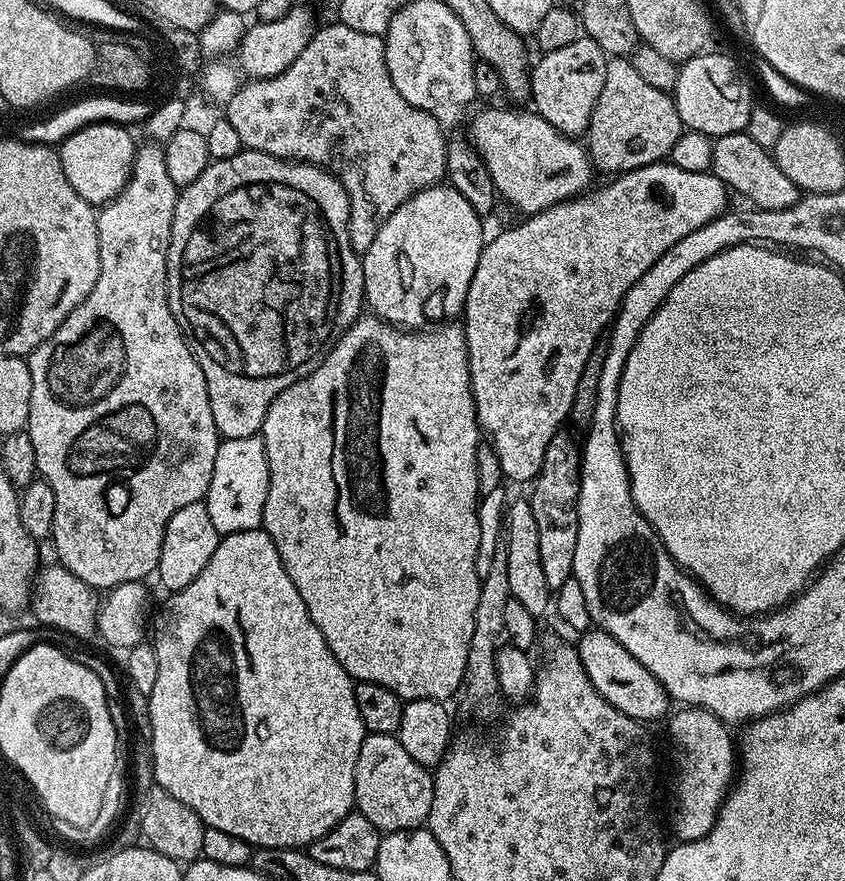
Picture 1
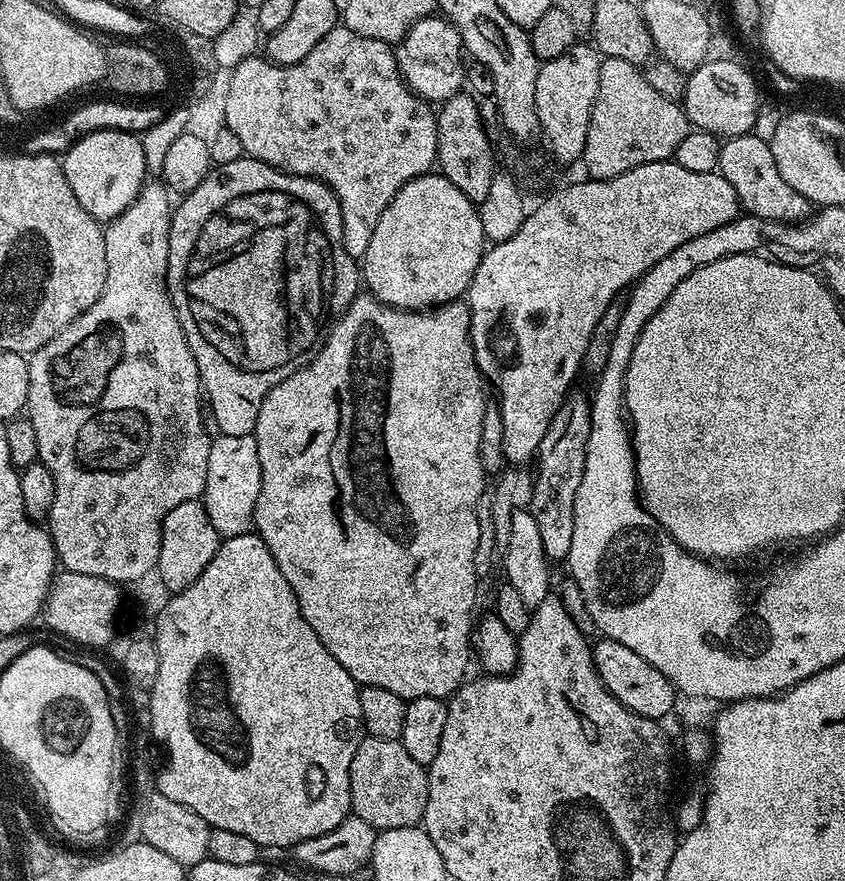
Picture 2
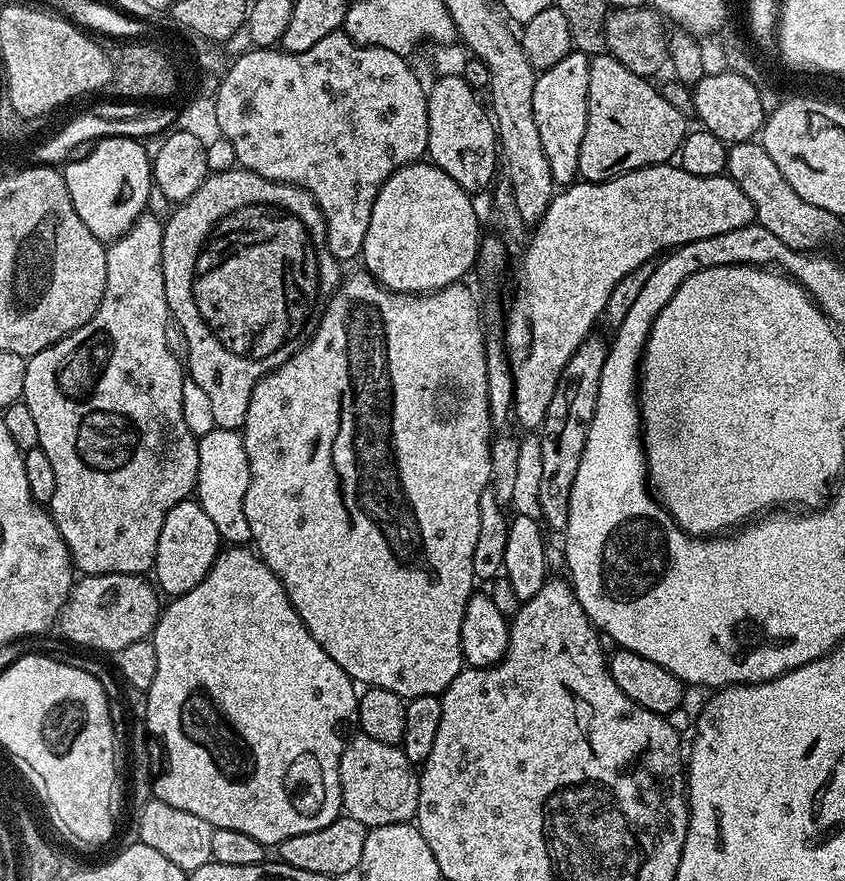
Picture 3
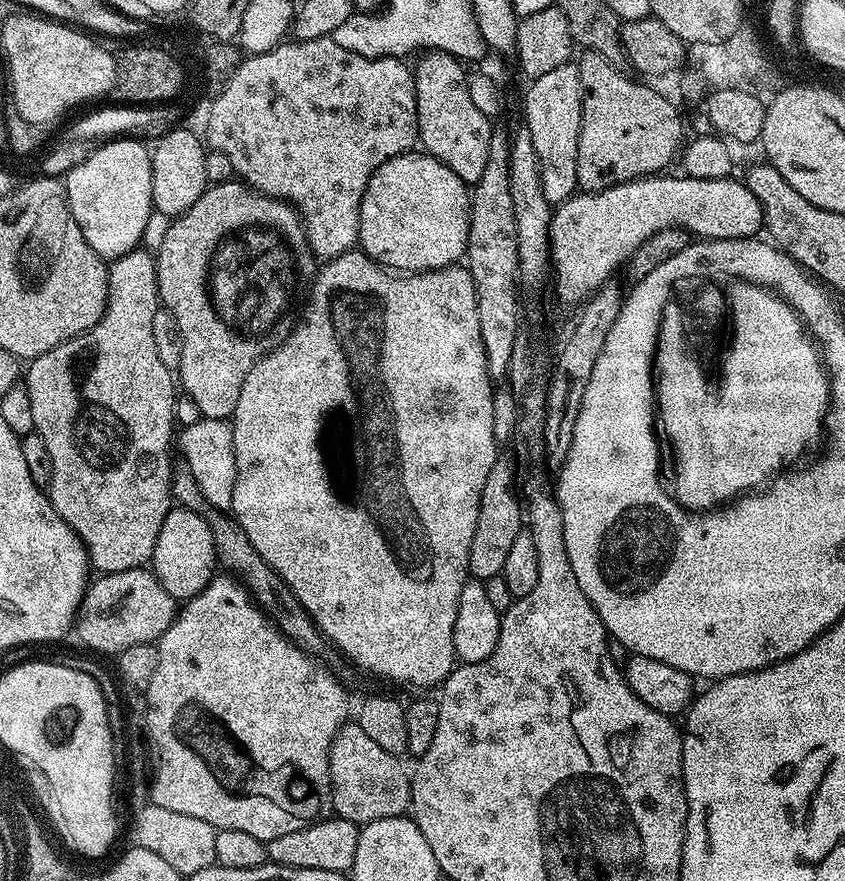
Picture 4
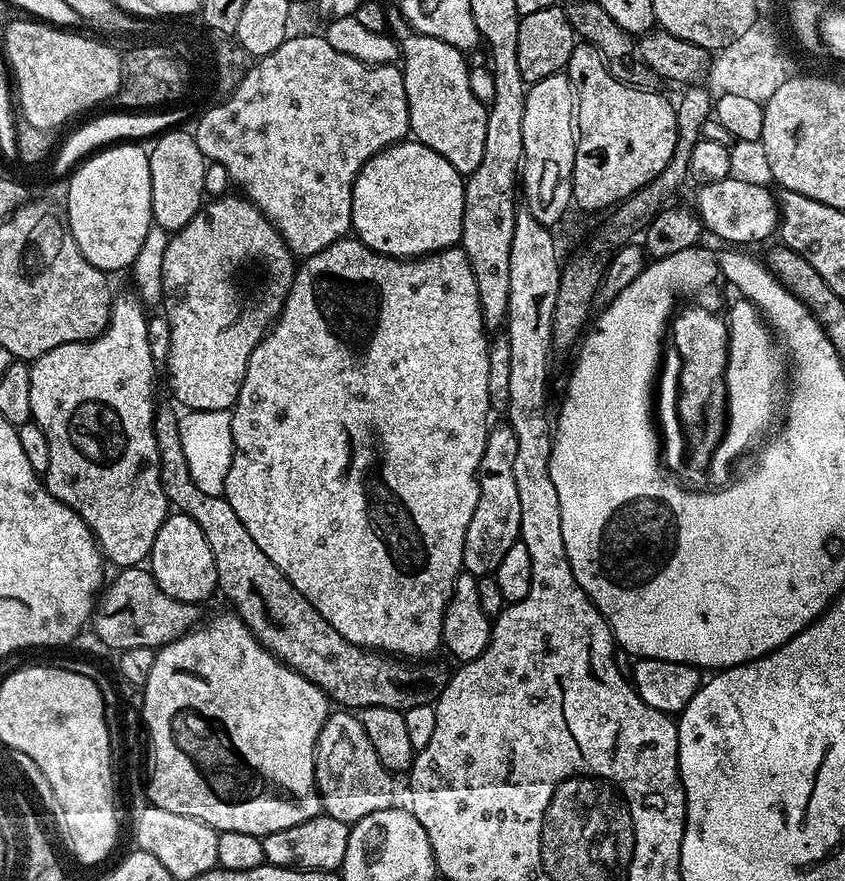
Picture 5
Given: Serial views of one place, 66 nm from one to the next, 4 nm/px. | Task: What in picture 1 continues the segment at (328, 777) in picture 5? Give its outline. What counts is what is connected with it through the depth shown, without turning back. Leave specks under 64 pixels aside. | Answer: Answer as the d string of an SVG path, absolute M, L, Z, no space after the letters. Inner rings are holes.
M368 734L358 750L358 762L354 766L355 811L361 812L381 833L405 832L421 827L432 809L434 790L433 773L424 768L410 754L395 734Z

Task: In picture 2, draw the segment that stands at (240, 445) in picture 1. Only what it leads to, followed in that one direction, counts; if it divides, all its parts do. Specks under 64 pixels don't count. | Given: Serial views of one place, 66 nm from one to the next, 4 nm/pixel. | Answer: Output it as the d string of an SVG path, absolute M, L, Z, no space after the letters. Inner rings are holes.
M217 435L210 446L210 462L206 466L206 486L202 503L210 514L210 522L221 538L237 536L253 527L252 515L260 493L260 467L255 435Z

